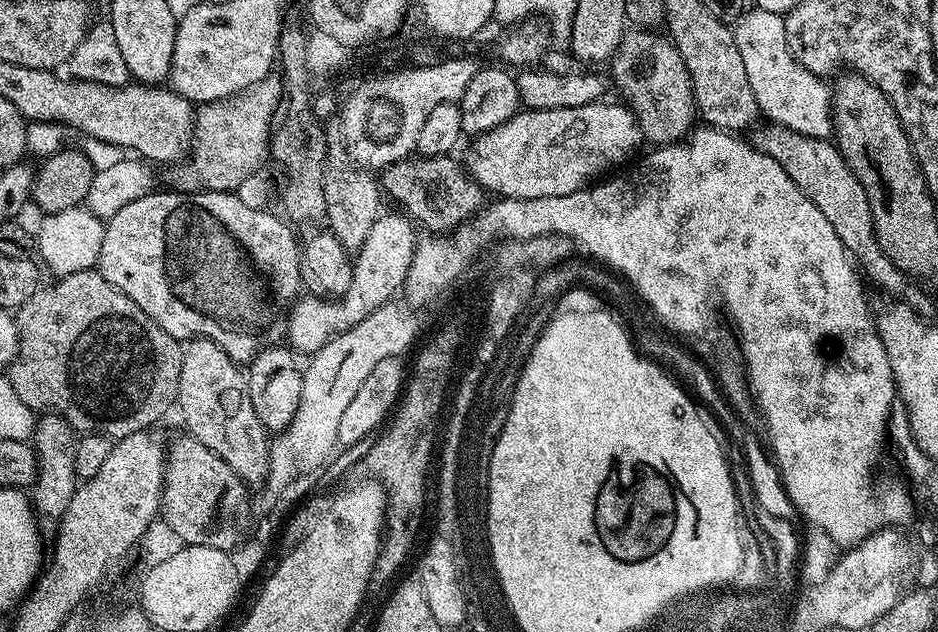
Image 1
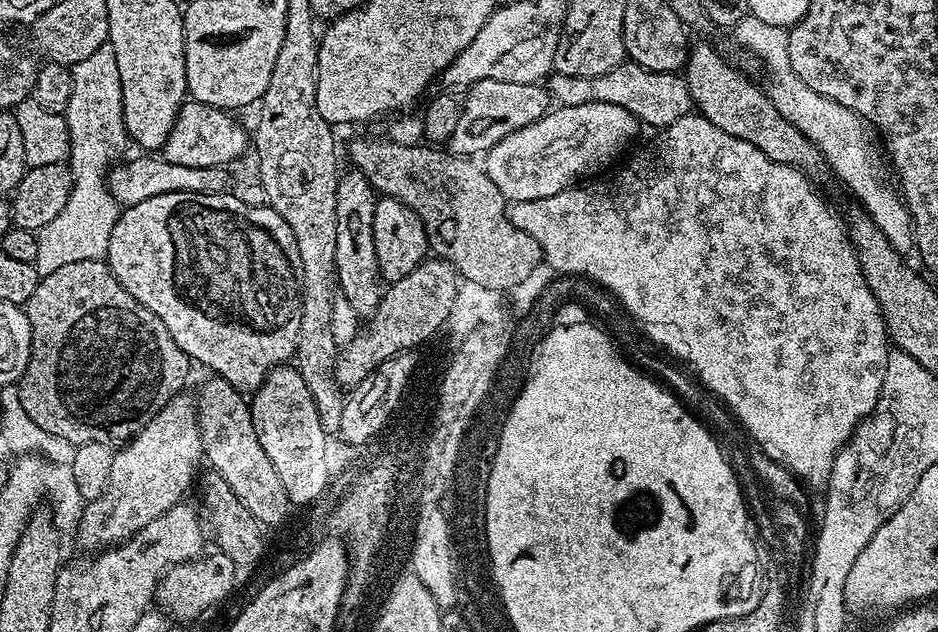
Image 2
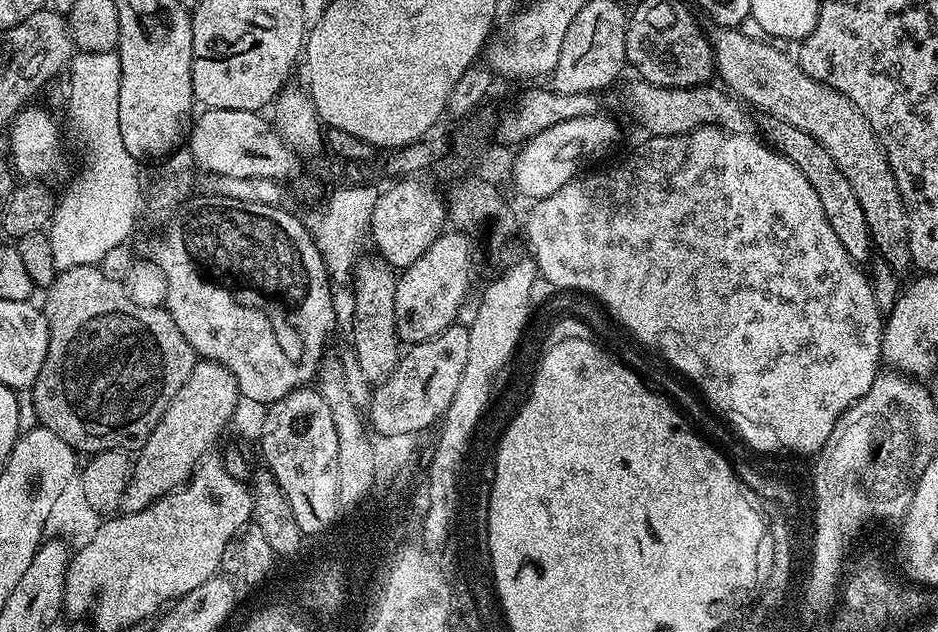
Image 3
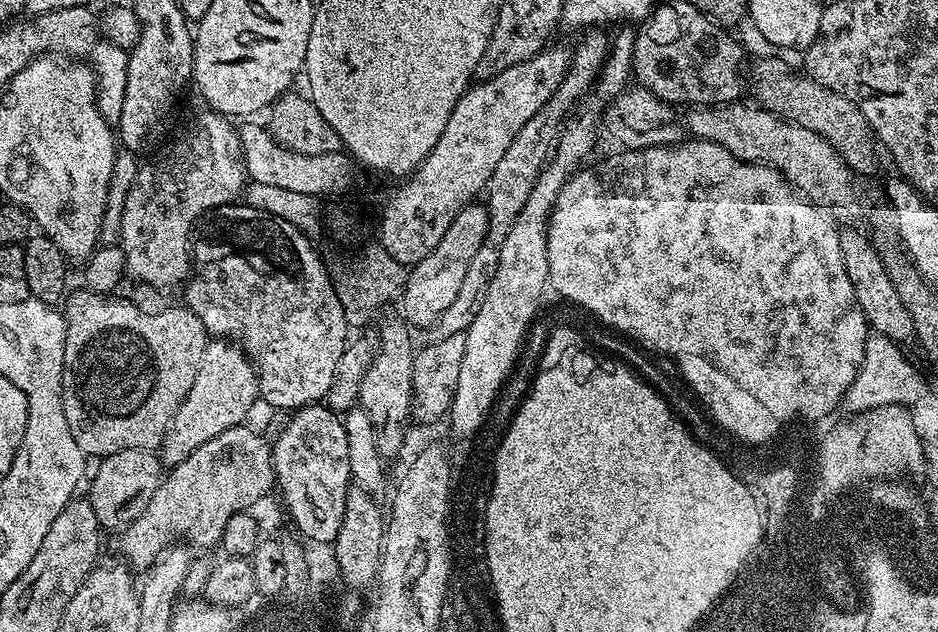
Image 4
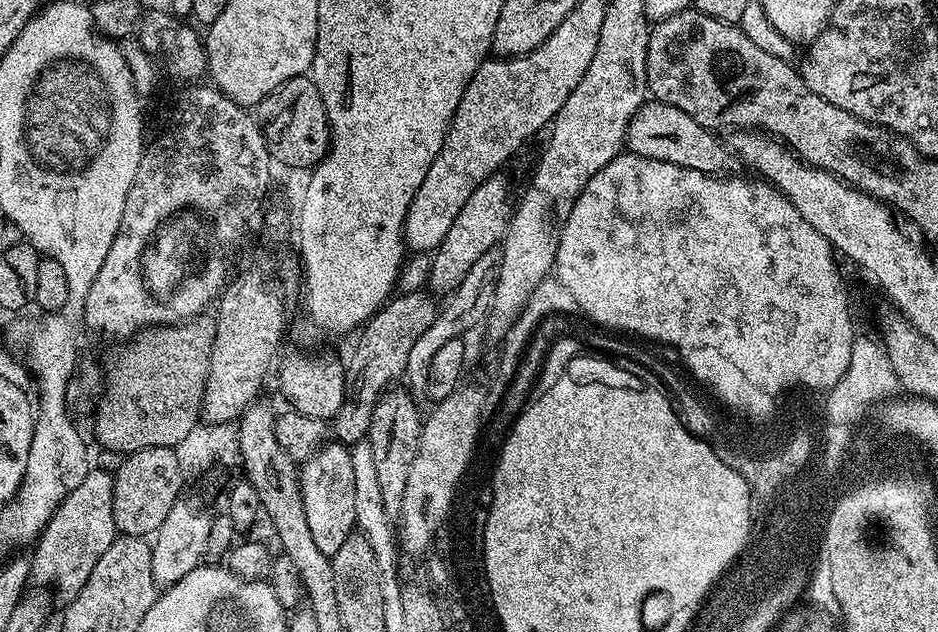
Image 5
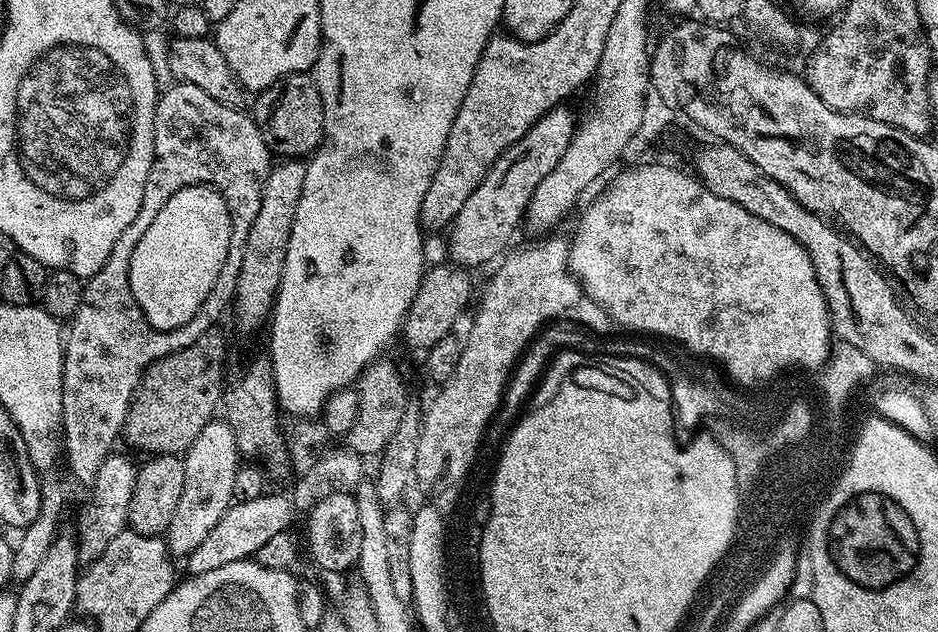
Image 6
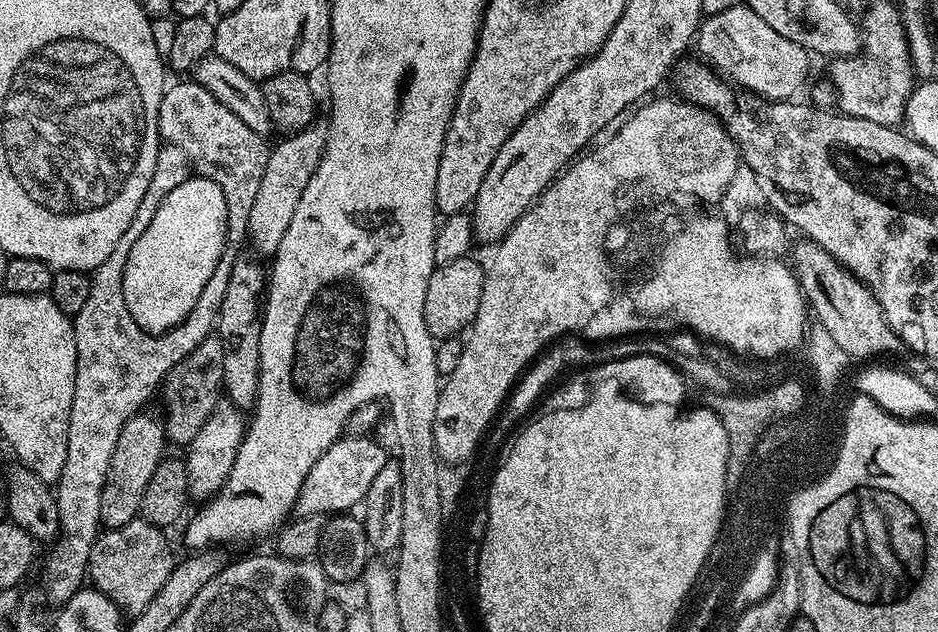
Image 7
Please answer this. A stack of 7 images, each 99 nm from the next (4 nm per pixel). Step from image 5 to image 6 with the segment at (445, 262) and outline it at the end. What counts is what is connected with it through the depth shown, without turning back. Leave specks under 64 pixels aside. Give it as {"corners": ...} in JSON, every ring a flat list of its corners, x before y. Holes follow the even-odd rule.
{"corners":[[568,106,552,108,542,118,538,118,538,122,534,122,534,126,530,126,530,130,526,130,526,134,522,134,514,146,504,151,494,166,490,166,478,190,466,198,462,210,458,210,452,219,446,239,448,255,453,265,473,270,479,264,486,263,491,256,499,257,509,247,507,244,511,242,516,227,520,228,525,219,535,187,558,165,562,154,566,153,577,123,577,117,572,117]]}

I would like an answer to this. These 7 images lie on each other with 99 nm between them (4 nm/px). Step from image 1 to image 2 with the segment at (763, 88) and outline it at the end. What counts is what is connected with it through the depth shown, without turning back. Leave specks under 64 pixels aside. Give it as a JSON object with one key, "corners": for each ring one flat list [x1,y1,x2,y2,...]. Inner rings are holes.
{"corners":[[749,14,738,21,732,29,732,35,742,47,757,54,764,62,765,70,772,76,772,81,766,84,766,91,774,102,775,109,802,134,806,134,815,142,827,167,831,172,833,170,837,178,854,194,861,203,861,209,868,213,882,234,886,235,895,252,905,258,911,257,915,253,912,218,904,205,903,197,896,191,889,165,882,156,873,156,874,148,866,132,863,117,841,103,810,90,806,82,792,72,787,29,771,26]]}

